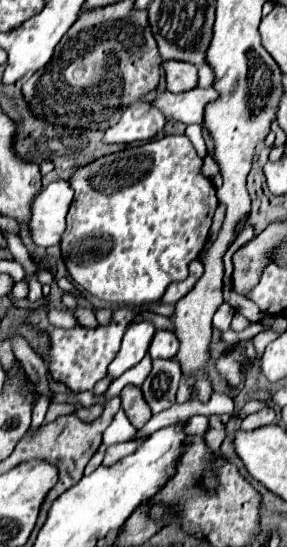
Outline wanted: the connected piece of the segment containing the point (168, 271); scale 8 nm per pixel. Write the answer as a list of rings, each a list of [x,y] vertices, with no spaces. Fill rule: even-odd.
[[[168,135],[164,139],[158,139],[158,141],[140,145],[140,147],[132,147],[132,149],[124,149],[124,151],[118,151],[112,155],[104,155],[104,157],[84,165],[84,167],[76,167],[68,179],[70,187],[74,189],[74,199],[72,199],[68,215],[66,215],[66,231],[62,233],[62,239],[60,239],[60,251],[62,251],[62,257],[64,257],[64,263],[66,263],[70,277],[82,289],[86,289],[90,295],[94,295],[102,301],[108,301],[112,305],[122,305],[122,307],[144,307],[144,305],[156,303],[162,299],[162,295],[170,283],[184,281],[184,277],[188,277],[190,261],[194,261],[200,255],[200,251],[204,249],[204,245],[208,241],[212,217],[214,217],[214,211],[218,207],[216,189],[214,189],[210,179],[200,175],[200,165],[202,165],[202,159],[198,157],[194,145],[190,143],[190,139],[186,135]]]

